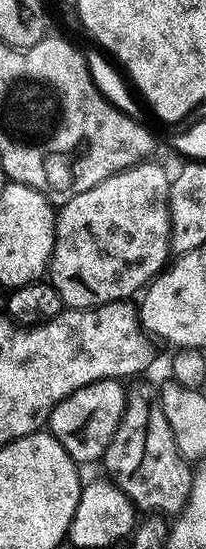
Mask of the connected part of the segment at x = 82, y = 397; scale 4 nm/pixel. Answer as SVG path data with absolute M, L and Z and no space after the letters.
M106 378L85 384L85 388L77 388L77 392L65 396L65 400L61 400L53 408L49 419L49 433L58 440L61 448L65 448L67 455L76 464L98 463L109 448L109 440L117 430L126 400L127 390L120 379Z

